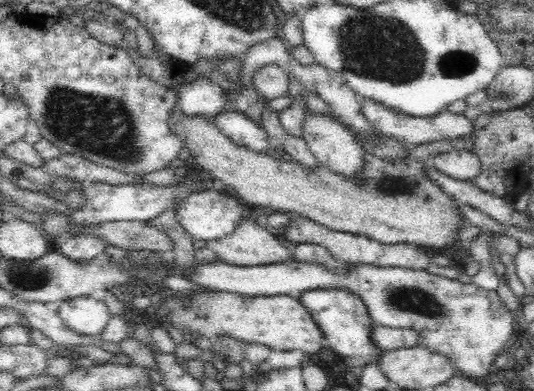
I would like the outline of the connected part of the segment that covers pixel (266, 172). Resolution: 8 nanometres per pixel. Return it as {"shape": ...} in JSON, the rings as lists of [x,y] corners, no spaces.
{"shape":[[[178,105],[170,112],[168,129],[171,129],[172,134],[181,137],[183,146],[186,147],[186,150],[190,150],[194,162],[202,166],[204,174],[207,171],[207,174],[213,176],[217,181],[222,181],[226,187],[233,188],[249,206],[252,204],[264,206],[271,212],[295,212],[304,218],[328,227],[330,230],[366,235],[382,243],[405,242],[420,245],[428,251],[440,251],[440,253],[459,244],[456,241],[458,224],[462,224],[462,221],[466,222],[466,220],[463,220],[461,214],[455,209],[456,201],[448,197],[436,183],[426,177],[423,164],[432,164],[433,158],[440,153],[447,153],[452,150],[470,151],[475,140],[475,137],[470,135],[418,145],[414,150],[408,149],[408,158],[400,160],[400,162],[384,162],[379,158],[364,154],[361,178],[348,181],[322,165],[319,165],[316,171],[308,171],[297,162],[282,160],[278,154],[260,154],[236,144],[216,127],[213,120],[208,120],[202,116],[189,116],[182,112]]]}

